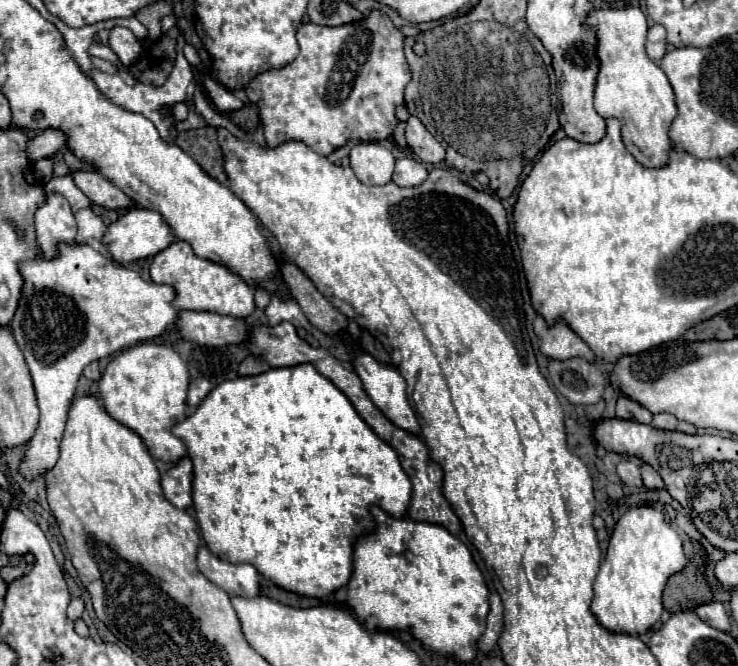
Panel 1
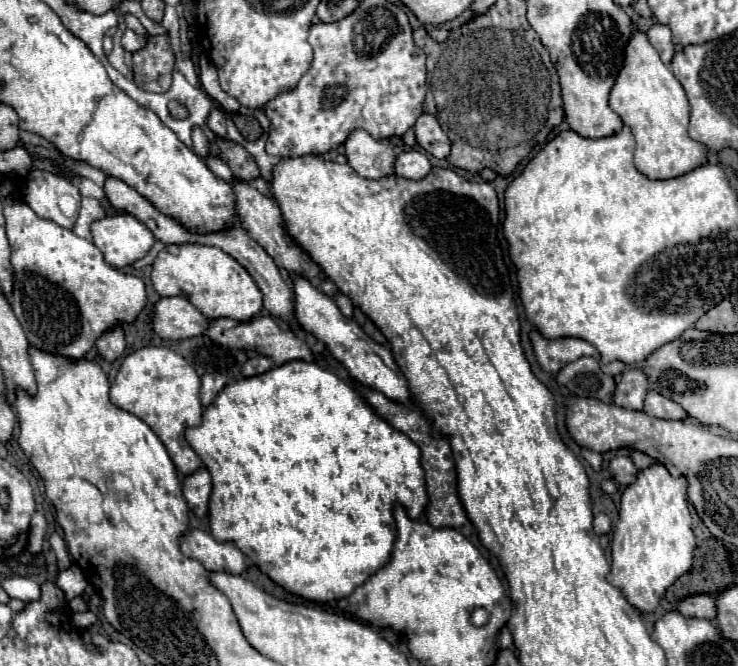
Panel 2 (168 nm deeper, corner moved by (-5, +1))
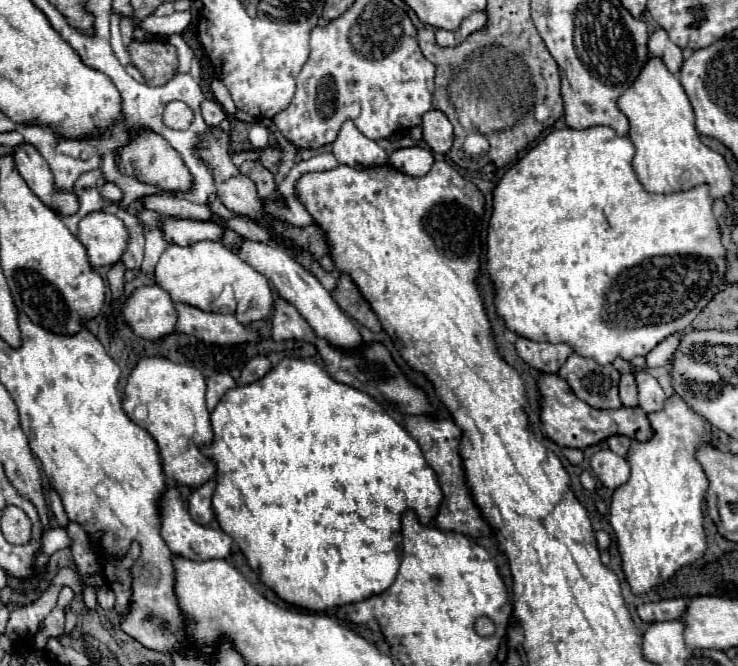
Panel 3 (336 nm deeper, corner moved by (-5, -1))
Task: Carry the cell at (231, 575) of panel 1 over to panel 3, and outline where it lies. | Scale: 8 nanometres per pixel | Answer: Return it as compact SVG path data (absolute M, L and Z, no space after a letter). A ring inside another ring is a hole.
M170 487L164 497L162 497L162 529L160 535L166 541L166 545L170 547L170 551L174 555L180 555L184 559L192 559L192 561L208 561L208 559L228 559L232 553L232 537L228 537L224 531L214 531L212 527L204 527L198 525L196 521L190 519L188 511L184 509L180 495L174 487Z

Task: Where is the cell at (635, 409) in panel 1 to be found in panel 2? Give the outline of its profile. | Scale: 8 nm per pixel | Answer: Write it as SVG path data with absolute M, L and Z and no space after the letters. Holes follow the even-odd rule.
M628 369L622 373L622 379L614 393L614 403L624 409L642 409L644 397L648 393L648 377L642 369Z

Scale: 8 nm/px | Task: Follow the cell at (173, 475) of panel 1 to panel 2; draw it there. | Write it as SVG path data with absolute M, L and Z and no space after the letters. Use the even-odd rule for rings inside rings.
M202 467L196 473L188 475L186 481L184 481L182 491L184 491L184 497L188 501L190 511L196 517L206 517L208 515L208 499L210 499L210 493L212 493L210 473Z

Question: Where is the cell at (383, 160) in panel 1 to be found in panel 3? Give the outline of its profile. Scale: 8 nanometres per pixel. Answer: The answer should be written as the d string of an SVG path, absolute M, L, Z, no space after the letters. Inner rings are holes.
M346 121L338 133L338 139L332 143L332 153L338 163L344 163L354 169L378 167L388 163L386 151L372 139L364 137L352 121Z

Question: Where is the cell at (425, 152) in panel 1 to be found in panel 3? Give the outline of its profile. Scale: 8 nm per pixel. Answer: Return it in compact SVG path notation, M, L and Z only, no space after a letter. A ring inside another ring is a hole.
M430 109L422 117L422 135L424 135L424 143L436 155L446 155L452 147L452 125L446 119L446 115L436 109Z

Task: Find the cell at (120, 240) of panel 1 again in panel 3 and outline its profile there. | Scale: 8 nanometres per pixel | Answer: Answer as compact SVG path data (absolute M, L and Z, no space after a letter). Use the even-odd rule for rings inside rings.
M96 211L80 221L78 239L88 249L90 265L98 269L112 267L122 259L130 243L130 233L116 215Z

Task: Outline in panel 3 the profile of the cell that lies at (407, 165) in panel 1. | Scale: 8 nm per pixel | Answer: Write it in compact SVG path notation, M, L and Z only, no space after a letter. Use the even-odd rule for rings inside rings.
M408 147L408 149L398 149L390 155L390 165L406 175L420 177L430 171L434 163L434 155L424 149L424 147Z

